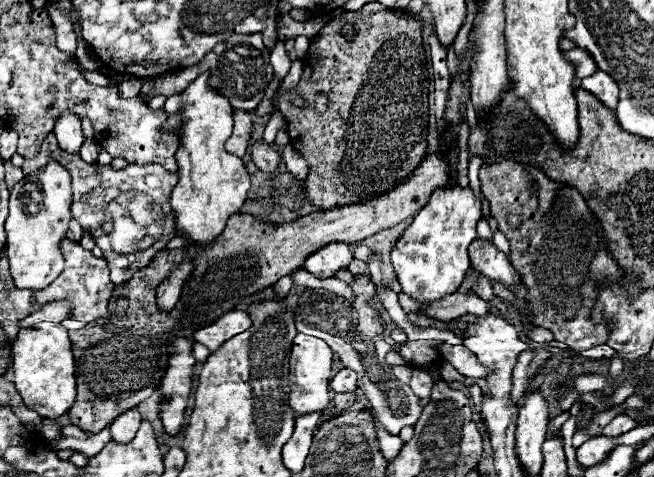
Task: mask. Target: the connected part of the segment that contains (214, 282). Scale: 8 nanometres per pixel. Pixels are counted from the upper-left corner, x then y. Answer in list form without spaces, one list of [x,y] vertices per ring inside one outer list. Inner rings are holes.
[[[434,152],[404,184],[366,204],[316,210],[280,226],[260,222],[250,214],[234,214],[212,244],[160,250],[146,268],[134,272],[134,276],[122,284],[122,290],[128,290],[130,298],[130,306],[124,316],[116,318],[112,314],[108,318],[98,318],[80,330],[70,330],[78,382],[76,402],[68,410],[72,424],[92,434],[100,432],[118,414],[126,412],[126,408],[138,406],[160,386],[160,380],[168,368],[168,342],[172,338],[192,338],[196,328],[214,324],[214,320],[232,310],[240,300],[276,284],[282,276],[300,268],[306,256],[324,244],[358,244],[380,230],[412,218],[428,202],[432,192],[446,184],[446,160],[440,156],[440,152]],[[184,260],[192,260],[194,270],[182,286],[182,296],[176,308],[162,312],[156,304],[156,288]]]

